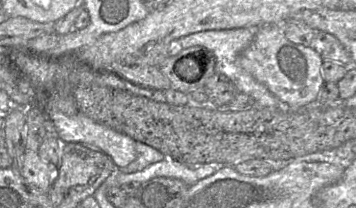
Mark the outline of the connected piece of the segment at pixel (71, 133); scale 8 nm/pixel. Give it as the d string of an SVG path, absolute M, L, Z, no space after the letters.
M50 108L46 116L52 120L61 143L95 145L119 168L129 165L136 158L134 139L81 112L69 116L57 108Z

